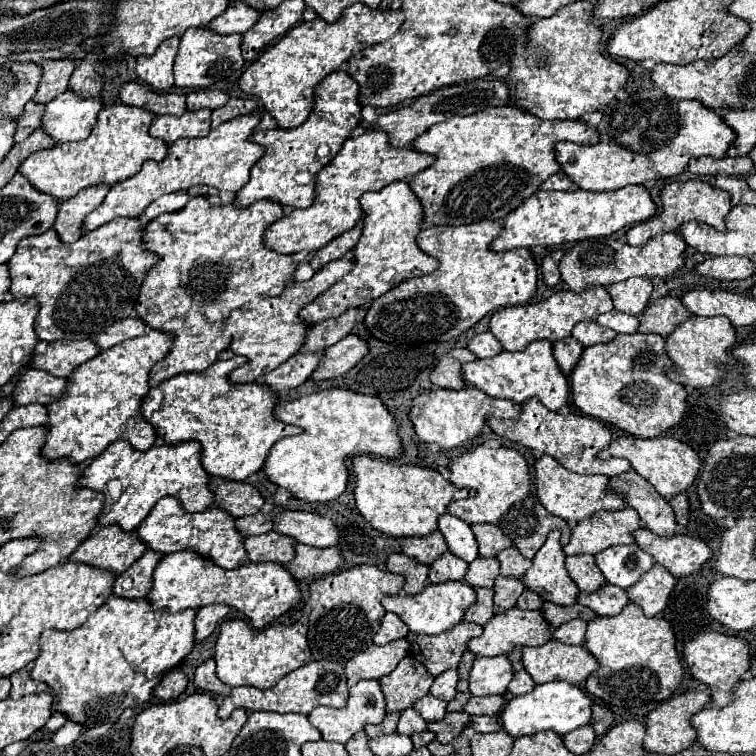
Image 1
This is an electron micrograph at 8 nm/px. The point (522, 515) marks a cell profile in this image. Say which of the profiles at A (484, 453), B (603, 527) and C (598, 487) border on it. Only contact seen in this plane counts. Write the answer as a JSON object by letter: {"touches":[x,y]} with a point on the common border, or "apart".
{"A":{"touches":[511,506]},"B":{"touches":[569,536]},"C":{"touches":[550,512]}}

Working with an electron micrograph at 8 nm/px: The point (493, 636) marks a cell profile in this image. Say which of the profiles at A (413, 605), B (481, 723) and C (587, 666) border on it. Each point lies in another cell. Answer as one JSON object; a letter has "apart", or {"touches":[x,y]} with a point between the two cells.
{"A":"apart","B":"apart","C":{"touches":[538,644]}}

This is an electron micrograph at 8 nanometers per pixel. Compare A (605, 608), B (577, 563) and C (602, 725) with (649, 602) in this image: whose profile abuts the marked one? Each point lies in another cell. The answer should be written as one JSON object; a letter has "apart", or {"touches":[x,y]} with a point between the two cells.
{"A":{"touches":[626,595]},"B":"apart","C":"apart"}

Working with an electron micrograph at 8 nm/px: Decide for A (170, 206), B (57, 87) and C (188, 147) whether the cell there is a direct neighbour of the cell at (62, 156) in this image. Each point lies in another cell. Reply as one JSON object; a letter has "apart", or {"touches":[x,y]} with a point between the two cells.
{"A":"apart","B":"apart","C":{"touches":[141,167]}}

